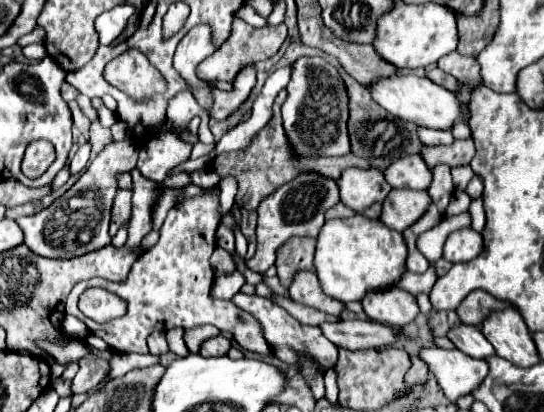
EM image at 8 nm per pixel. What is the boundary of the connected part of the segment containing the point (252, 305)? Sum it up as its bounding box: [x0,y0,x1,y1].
[232,291,338,370]

